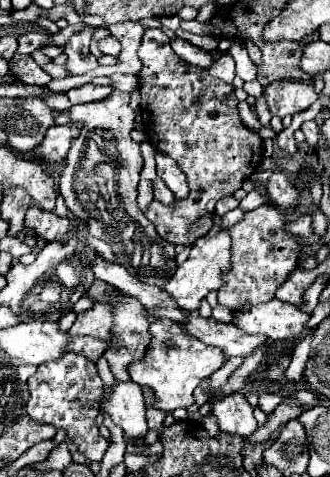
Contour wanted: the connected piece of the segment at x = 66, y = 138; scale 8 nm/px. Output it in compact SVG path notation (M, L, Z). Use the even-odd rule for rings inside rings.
M70 123L70 125L56 125L52 129L48 129L46 133L46 141L42 141L42 145L36 149L36 153L42 159L50 159L50 161L64 161L72 141L80 135L82 123Z

